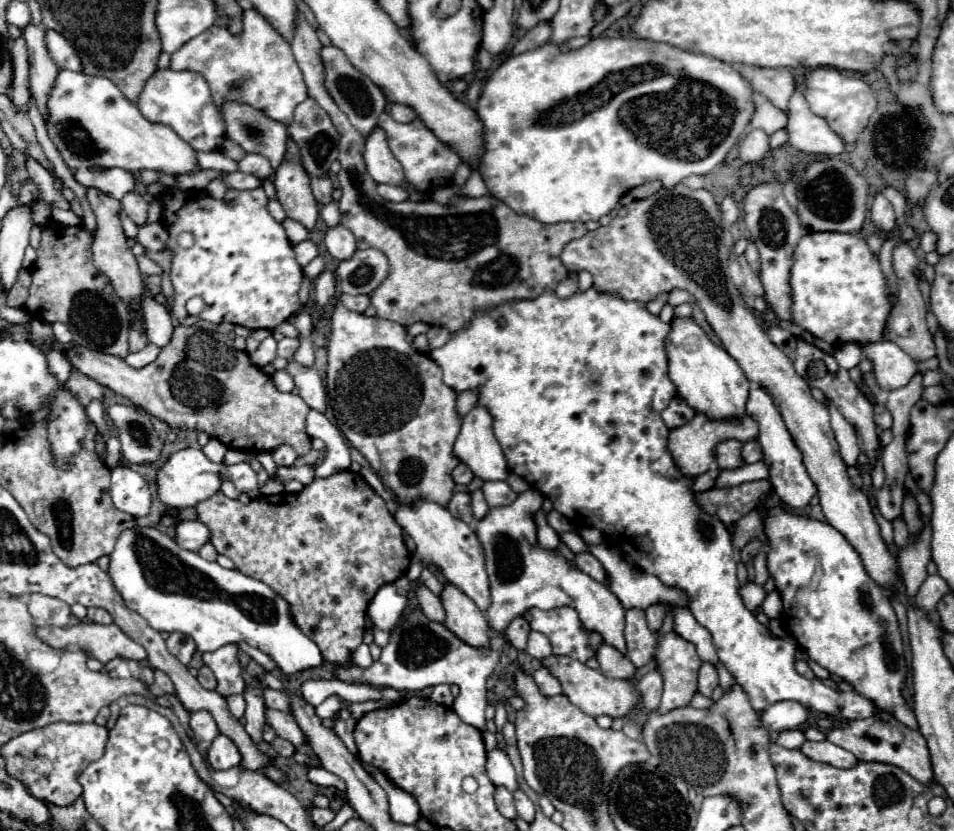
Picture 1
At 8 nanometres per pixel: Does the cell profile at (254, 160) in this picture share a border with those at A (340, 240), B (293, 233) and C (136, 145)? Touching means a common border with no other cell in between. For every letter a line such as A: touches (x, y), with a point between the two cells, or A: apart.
A: apart
B: apart
C: apart

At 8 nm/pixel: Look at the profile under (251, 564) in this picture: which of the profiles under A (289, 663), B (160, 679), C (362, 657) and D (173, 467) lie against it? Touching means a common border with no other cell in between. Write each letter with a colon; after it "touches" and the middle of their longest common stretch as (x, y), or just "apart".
A: touches (288, 607)
B: apart
C: touches (353, 651)
D: touches (208, 496)

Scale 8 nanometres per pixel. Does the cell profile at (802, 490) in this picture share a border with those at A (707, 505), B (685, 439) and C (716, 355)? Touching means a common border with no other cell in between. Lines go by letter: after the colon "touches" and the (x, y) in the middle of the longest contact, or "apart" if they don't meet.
A: touches (770, 485)
B: touches (756, 423)
C: touches (746, 402)

